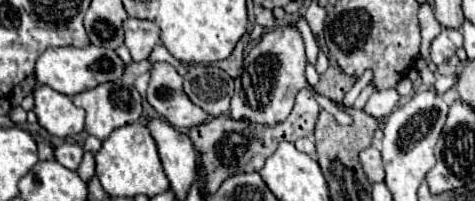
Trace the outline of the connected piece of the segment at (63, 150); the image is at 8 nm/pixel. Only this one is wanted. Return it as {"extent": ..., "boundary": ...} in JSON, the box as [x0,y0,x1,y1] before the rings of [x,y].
{"extent":[54,142,84,170],"boundary":[[[64,142],[64,144],[60,144],[60,146],[54,148],[56,162],[60,162],[62,166],[66,166],[68,170],[76,170],[80,166],[82,154],[84,154],[84,150],[82,150],[80,144],[68,144],[68,142]]]}

